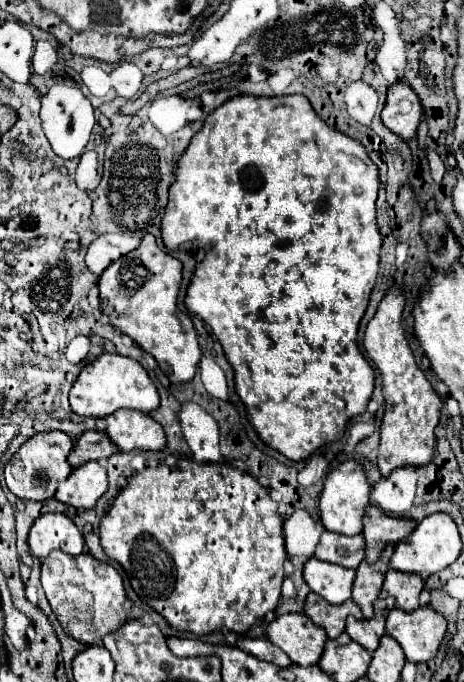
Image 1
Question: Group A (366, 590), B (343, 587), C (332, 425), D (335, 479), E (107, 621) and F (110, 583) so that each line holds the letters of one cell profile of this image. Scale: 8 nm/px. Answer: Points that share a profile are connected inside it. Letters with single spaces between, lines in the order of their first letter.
A
B
C
D
E F

